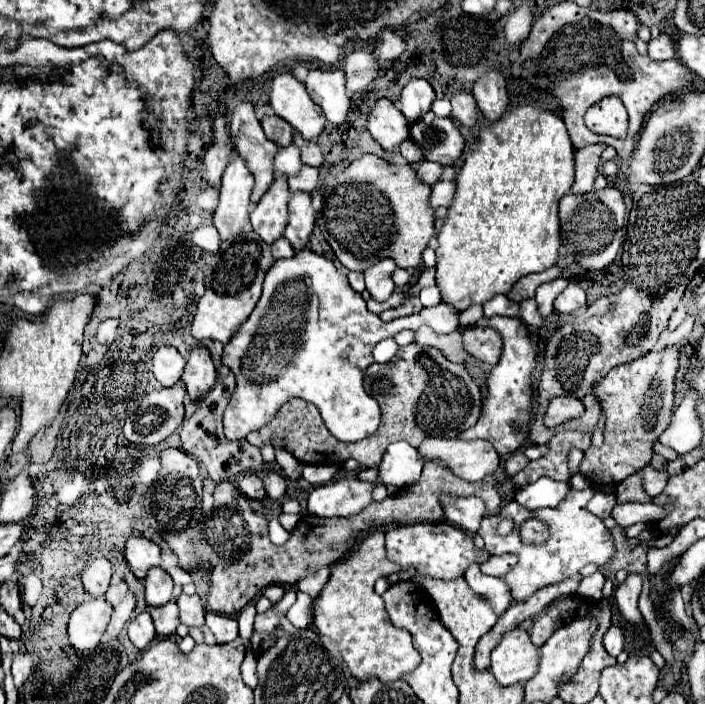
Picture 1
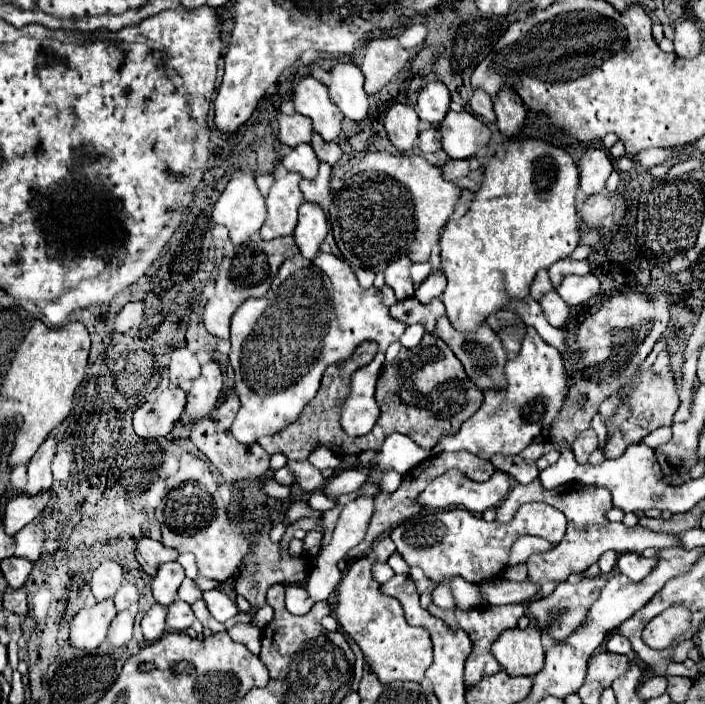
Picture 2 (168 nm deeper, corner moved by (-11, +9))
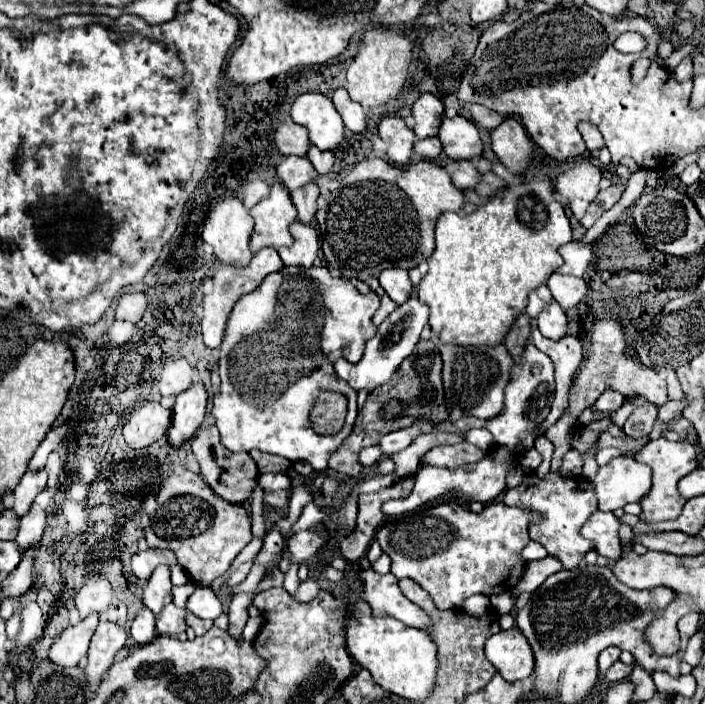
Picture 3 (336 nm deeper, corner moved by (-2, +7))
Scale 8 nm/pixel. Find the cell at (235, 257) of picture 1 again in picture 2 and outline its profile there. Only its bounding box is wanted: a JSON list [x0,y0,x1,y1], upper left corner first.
[204,236,300,338]

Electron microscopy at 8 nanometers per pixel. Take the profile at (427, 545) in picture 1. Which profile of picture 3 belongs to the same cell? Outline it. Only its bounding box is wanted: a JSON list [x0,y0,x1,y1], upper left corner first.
[377,500,531,610]

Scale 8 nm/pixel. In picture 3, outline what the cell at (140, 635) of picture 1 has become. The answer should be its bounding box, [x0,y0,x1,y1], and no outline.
[131,608,155,644]

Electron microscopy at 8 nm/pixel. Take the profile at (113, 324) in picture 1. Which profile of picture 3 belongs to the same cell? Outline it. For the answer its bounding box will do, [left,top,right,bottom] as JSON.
[115,292,147,322]

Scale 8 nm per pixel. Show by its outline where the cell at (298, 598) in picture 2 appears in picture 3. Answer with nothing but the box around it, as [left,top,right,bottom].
[297,580,321,602]

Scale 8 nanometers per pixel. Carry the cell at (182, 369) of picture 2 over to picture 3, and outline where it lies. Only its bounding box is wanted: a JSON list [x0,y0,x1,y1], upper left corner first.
[159,358,193,396]

